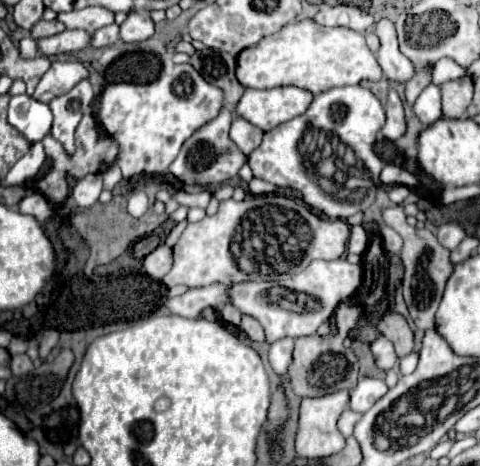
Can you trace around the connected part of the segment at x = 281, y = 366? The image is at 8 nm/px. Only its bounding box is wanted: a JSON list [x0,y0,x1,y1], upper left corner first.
[268,339,294,375]

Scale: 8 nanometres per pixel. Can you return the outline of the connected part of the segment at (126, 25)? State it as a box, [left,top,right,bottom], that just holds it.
[120,13,154,43]

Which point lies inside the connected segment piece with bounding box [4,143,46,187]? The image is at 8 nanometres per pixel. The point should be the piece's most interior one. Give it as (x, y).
(26, 169)

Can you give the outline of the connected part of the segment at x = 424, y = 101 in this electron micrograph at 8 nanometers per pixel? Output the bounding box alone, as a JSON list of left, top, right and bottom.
[414,85,442,125]

